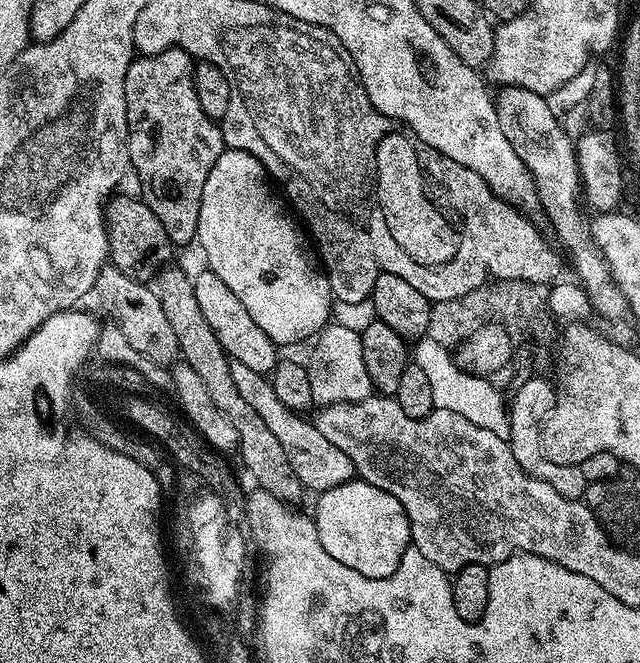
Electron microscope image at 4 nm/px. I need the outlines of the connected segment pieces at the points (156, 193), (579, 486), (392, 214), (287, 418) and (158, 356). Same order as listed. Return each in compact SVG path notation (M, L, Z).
M171 48L153 56L137 55L126 70L128 162L140 179L139 195L158 214L173 246L197 239L202 186L206 186L210 166L225 149L221 125L211 120L198 102L193 67L193 57L181 48Z
M533 378L527 380L525 384L519 385L515 391L516 397L513 400L511 398L510 407L507 409L510 426L510 434L507 439L512 445L514 458L518 458L518 466L522 466L522 470L526 470L534 478L554 486L554 490L558 490L558 494L571 500L581 499L590 483L589 477L584 477L585 469L575 464L550 462L542 443L542 425L549 413L556 407L556 390L553 381Z
M393 130L384 140L378 142L376 200L384 205L386 226L390 226L390 235L394 242L398 242L398 246L402 246L402 250L406 250L414 262L442 266L456 255L458 232L457 229L455 231L448 228L446 221L440 220L439 210L432 205L432 200L424 189L424 172L420 169L417 145L407 135L399 136L398 132Z
M232 360L230 374L234 378L234 386L238 386L238 394L242 394L250 410L254 410L254 414L258 414L258 418L266 422L270 434L274 434L274 438L278 438L278 443L282 445L282 450L286 450L286 458L290 458L293 474L307 491L309 488L312 494L319 494L334 486L342 486L356 476L356 468L350 462L350 458L342 454L342 450L338 450L338 446L331 444L323 434L318 434L311 419L282 406L278 394L274 394L271 379L265 373L250 370L250 366L242 366L242 362Z
M106 266L98 274L94 296L104 303L105 310L112 315L109 316L111 323L116 324L122 334L126 334L126 339L134 345L138 354L142 354L142 358L150 358L150 362L165 366L175 365L181 359L178 337L162 311L162 302L156 297L155 287L122 274L122 270Z

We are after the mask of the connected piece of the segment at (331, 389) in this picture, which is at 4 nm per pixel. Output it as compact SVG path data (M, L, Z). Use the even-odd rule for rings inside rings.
M329 322L320 329L314 343L316 349L312 357L306 360L306 367L310 374L312 399L317 405L353 404L373 395L370 374L362 362L362 338L357 329L352 329L348 324Z

